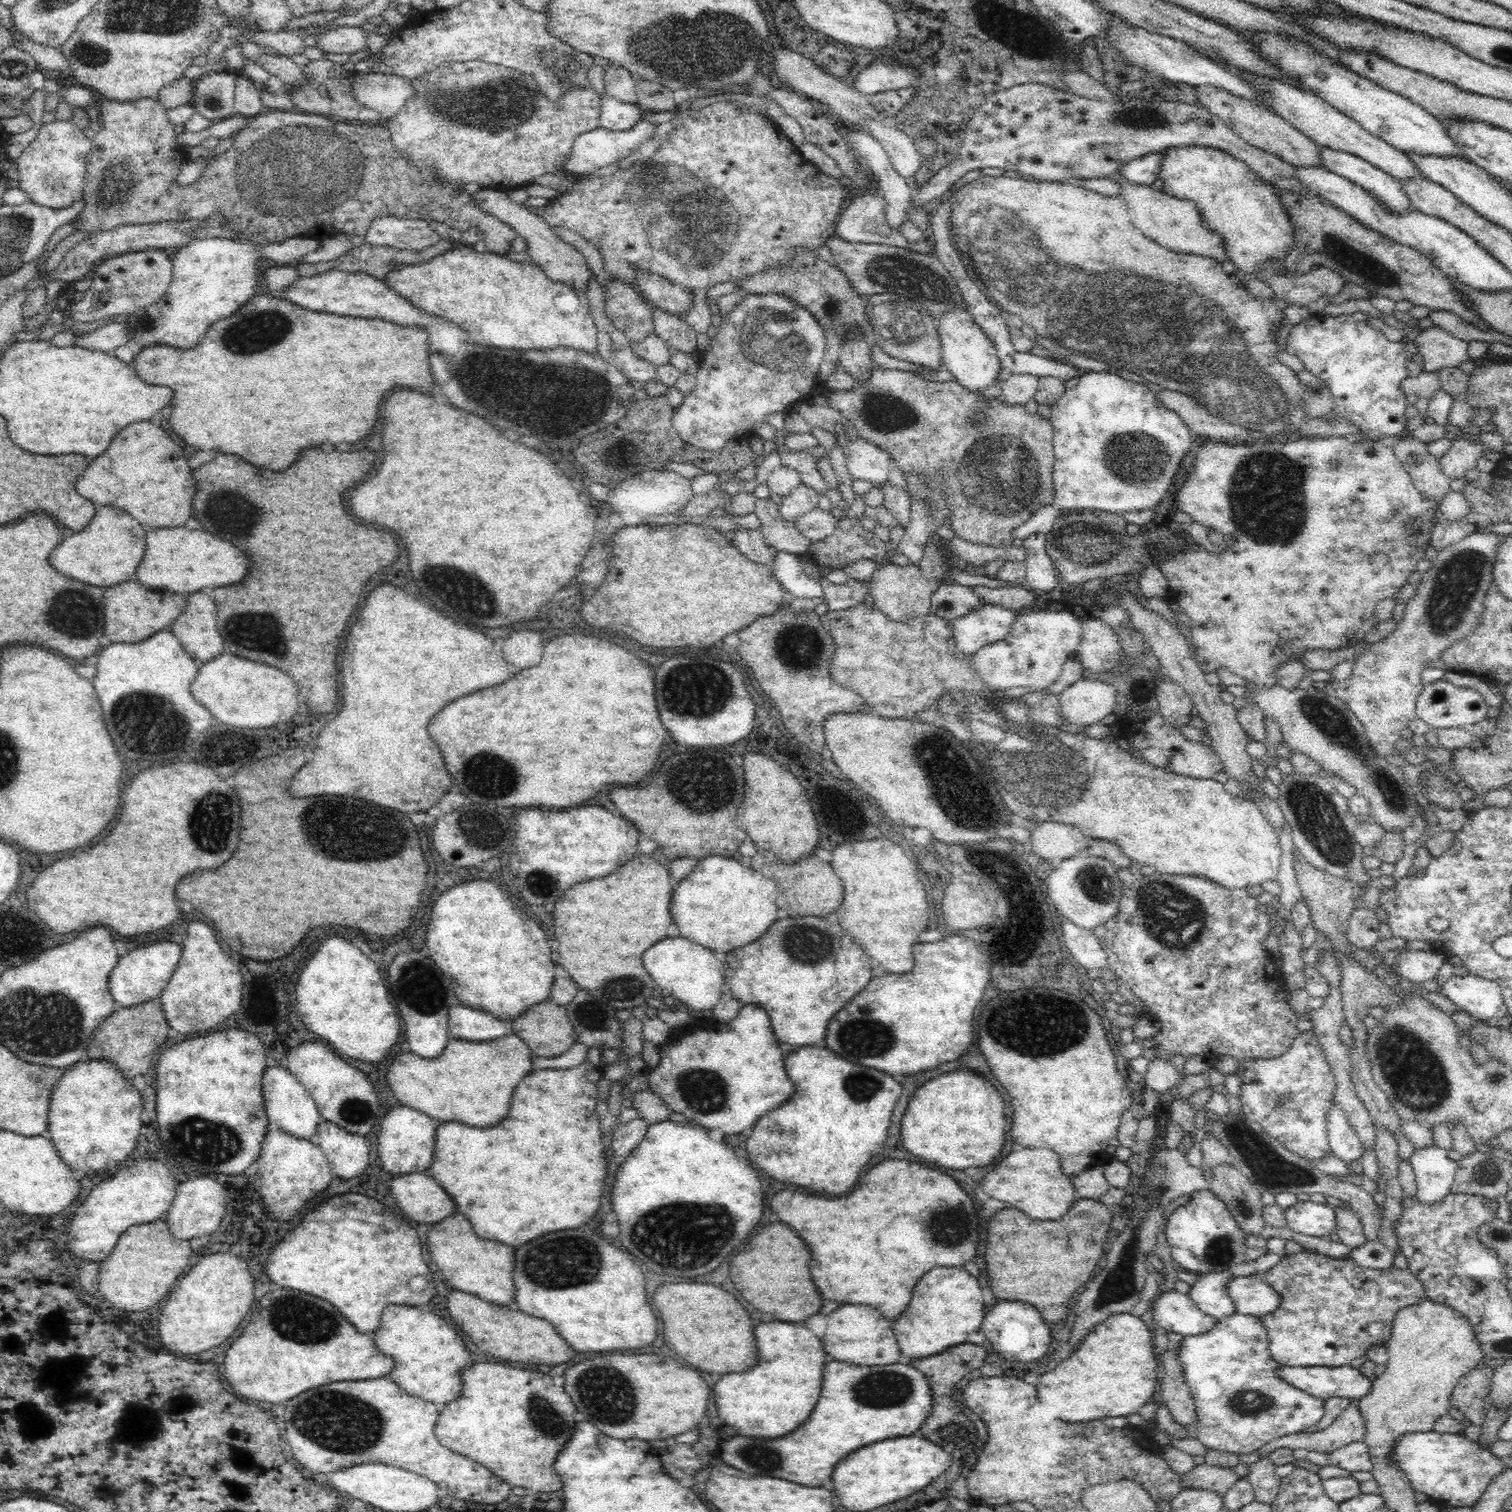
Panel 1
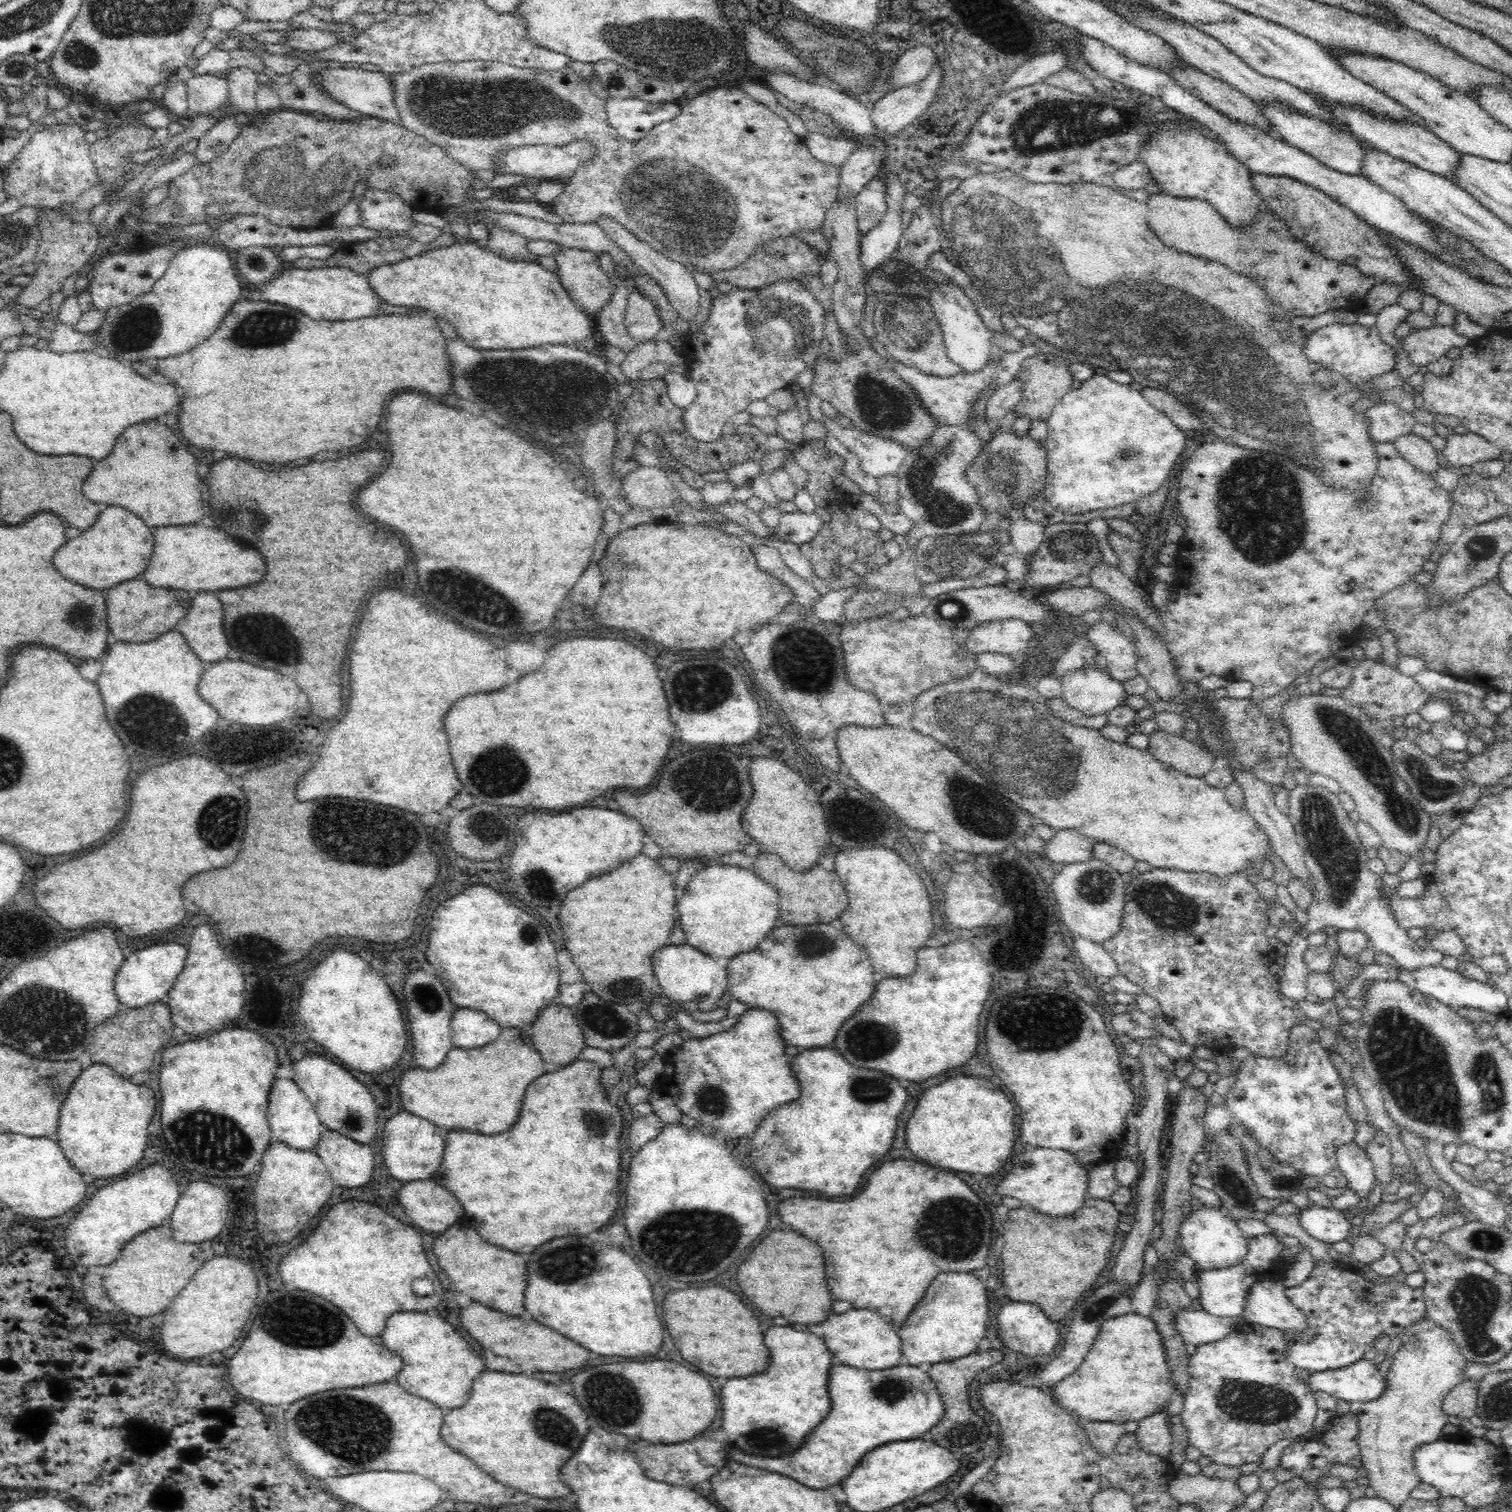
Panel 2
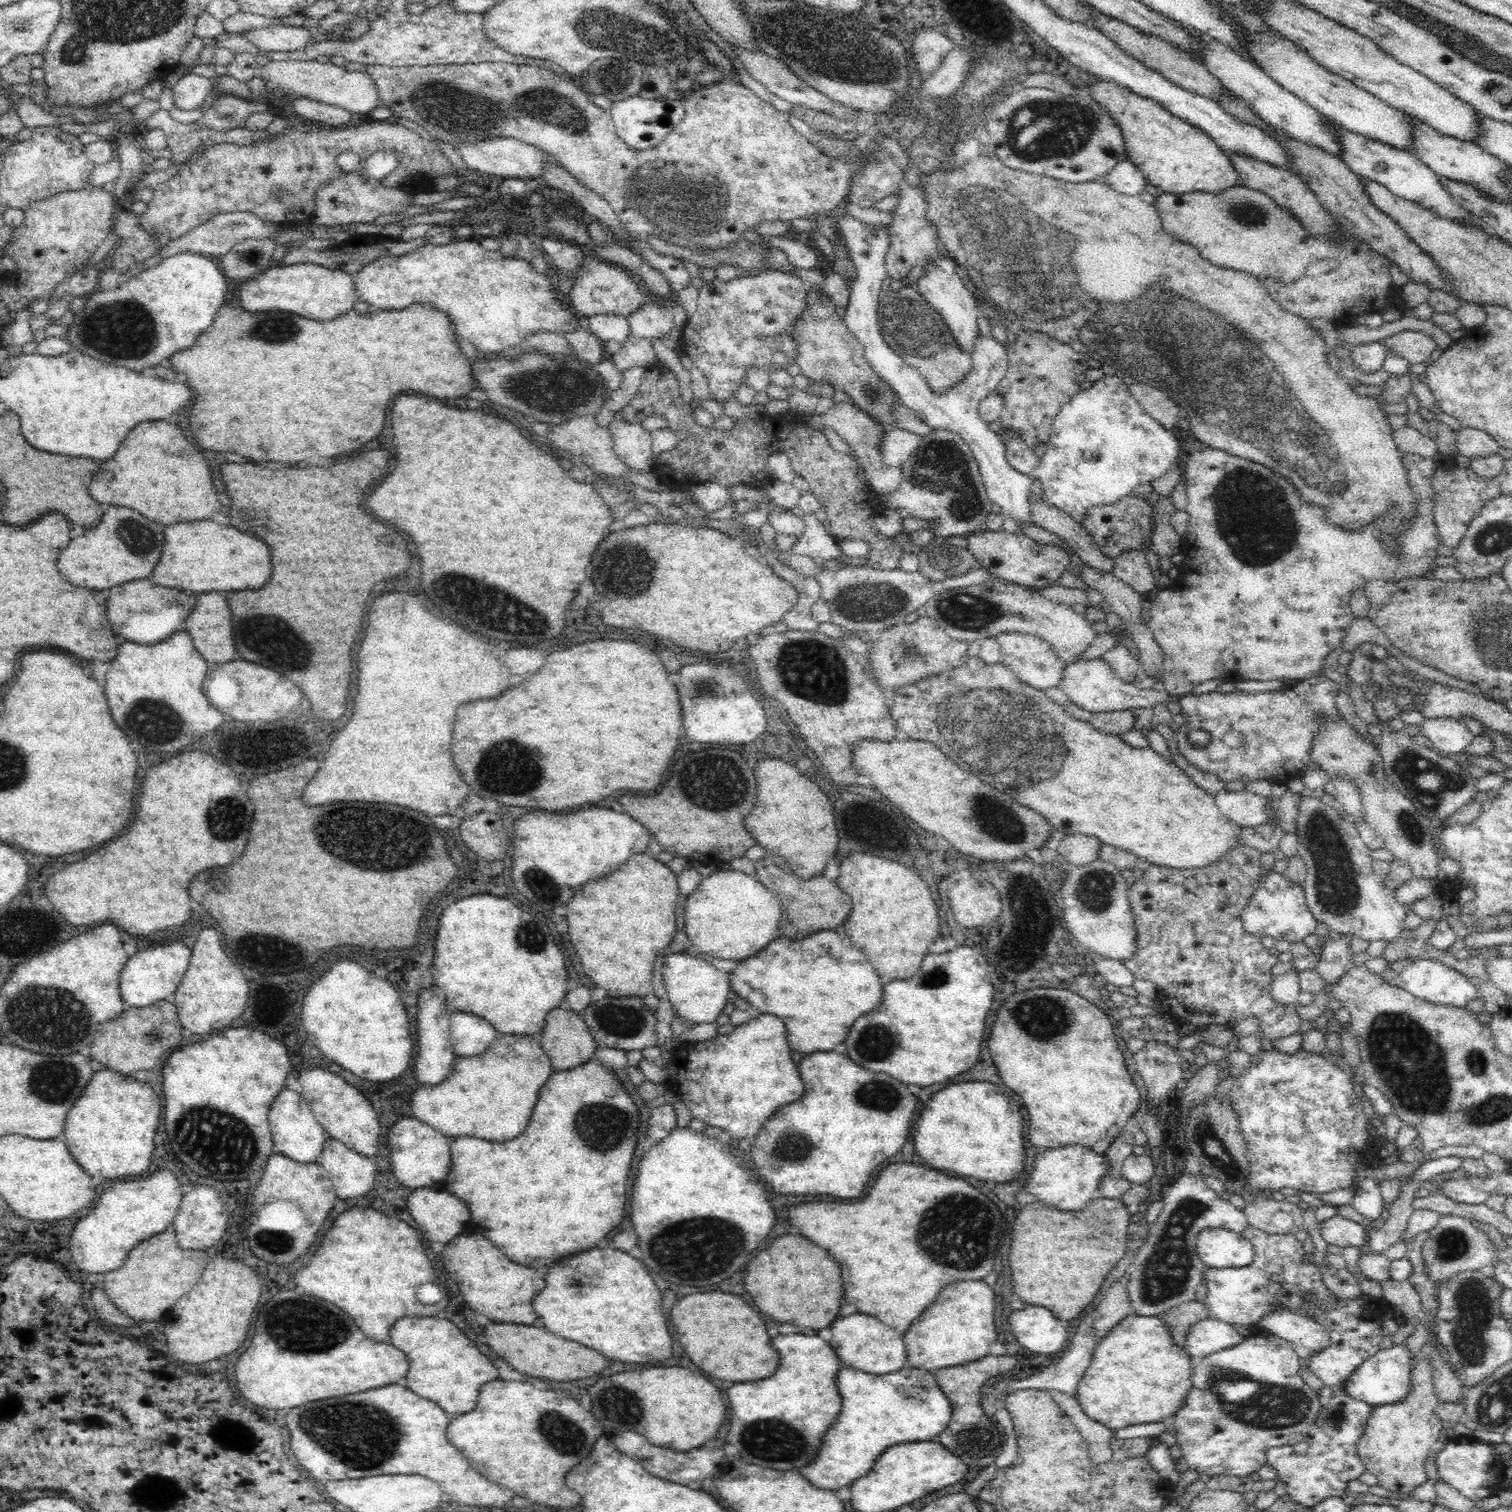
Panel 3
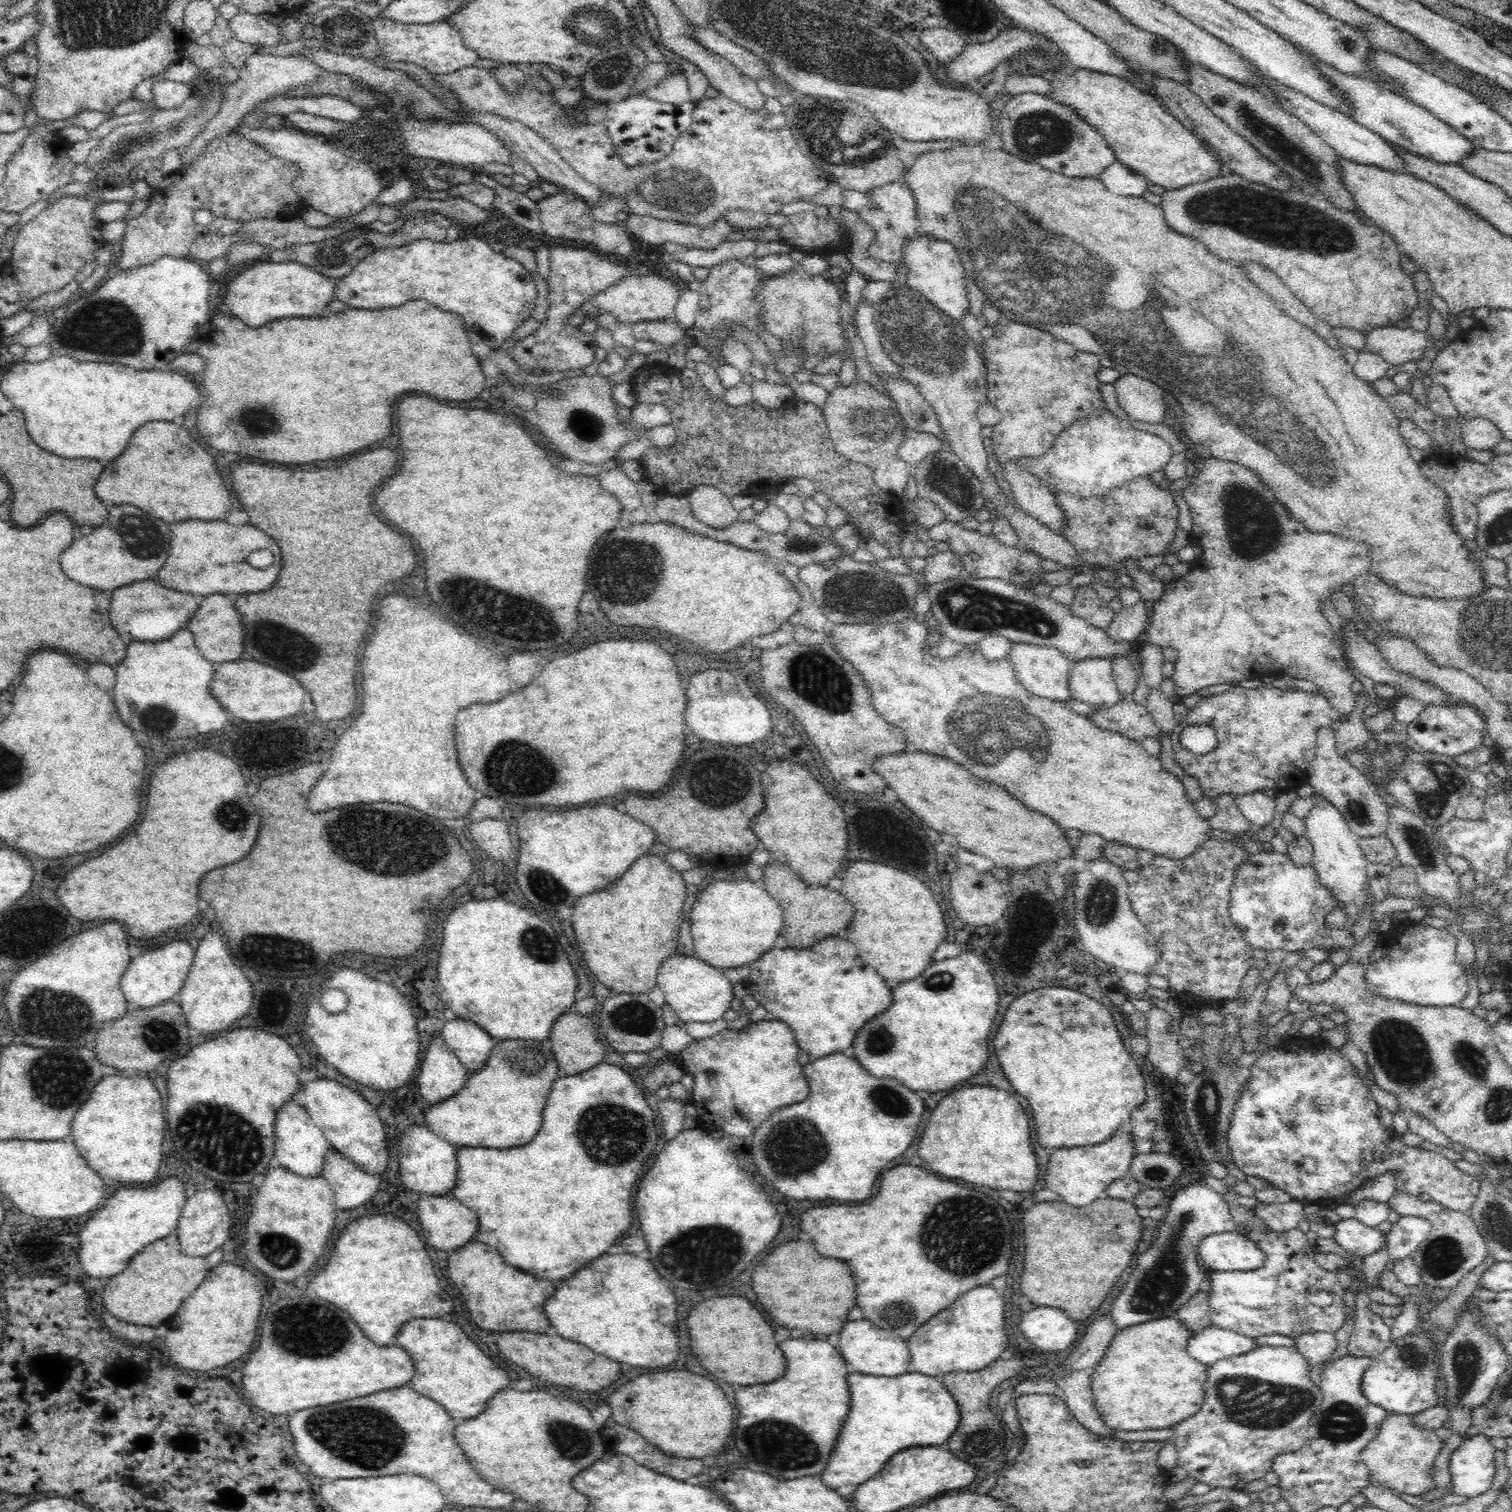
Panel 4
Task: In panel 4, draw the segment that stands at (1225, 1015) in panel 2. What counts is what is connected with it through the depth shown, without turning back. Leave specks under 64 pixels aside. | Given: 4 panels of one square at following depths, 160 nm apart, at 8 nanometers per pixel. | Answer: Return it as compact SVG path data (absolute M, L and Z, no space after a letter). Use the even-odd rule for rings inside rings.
M1212 838L1203 842L1187 859L1174 860L1155 856L1150 864L1141 868L1139 881L1129 886L1132 911L1148 929L1152 938L1156 939L1158 956L1150 972L1144 975L1160 975L1168 979L1168 991L1176 997L1175 1003L1182 1010L1213 1007L1214 1002L1220 1001L1232 1001L1244 1006L1248 1000L1248 996L1240 992L1240 986L1247 971L1254 966L1254 948L1244 940L1240 929L1232 923L1229 902L1237 868L1247 863L1250 855L1243 846L1238 846L1236 841Z

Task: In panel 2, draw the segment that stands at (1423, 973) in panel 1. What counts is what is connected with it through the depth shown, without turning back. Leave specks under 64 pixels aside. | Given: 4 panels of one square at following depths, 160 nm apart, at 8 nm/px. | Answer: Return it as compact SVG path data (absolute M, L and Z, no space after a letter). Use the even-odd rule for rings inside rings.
M1297 784L1289 796L1288 819L1295 829L1298 844L1304 850L1314 887L1304 933L1318 932L1322 926L1335 926L1340 931L1359 928L1368 935L1371 948L1390 955L1401 969L1415 971L1438 966L1442 953L1432 946L1424 948L1413 941L1408 937L1407 930L1396 923L1397 919L1389 908L1390 891L1385 889L1381 875L1368 869L1366 849L1359 840L1355 822L1340 803L1339 796L1310 784Z

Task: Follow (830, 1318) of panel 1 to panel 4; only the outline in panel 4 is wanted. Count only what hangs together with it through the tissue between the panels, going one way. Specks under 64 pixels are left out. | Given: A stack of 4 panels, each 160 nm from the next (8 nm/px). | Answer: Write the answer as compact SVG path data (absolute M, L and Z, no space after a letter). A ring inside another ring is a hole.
M850 1320L840 1330L840 1354L844 1356L846 1364L851 1370L871 1376L894 1377L905 1374L910 1370L910 1351L907 1342L894 1332L880 1330L870 1320Z

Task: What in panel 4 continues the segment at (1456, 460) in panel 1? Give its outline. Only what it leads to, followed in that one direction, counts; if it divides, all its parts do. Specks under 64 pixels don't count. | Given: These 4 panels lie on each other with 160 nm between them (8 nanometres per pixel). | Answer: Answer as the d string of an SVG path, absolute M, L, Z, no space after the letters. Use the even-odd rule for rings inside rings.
M1472 418L1460 424L1463 446L1491 450L1502 440L1500 430L1490 420Z

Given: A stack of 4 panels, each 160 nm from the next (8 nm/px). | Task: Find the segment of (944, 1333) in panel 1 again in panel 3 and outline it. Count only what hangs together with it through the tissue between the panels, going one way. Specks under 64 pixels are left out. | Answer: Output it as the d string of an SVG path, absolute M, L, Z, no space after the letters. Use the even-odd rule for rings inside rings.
M962 1280L946 1284L936 1300L910 1324L903 1334L907 1354L907 1366L938 1370L939 1368L956 1366L958 1364L978 1360L988 1353L988 1347L996 1340L994 1330L994 1292L982 1280Z

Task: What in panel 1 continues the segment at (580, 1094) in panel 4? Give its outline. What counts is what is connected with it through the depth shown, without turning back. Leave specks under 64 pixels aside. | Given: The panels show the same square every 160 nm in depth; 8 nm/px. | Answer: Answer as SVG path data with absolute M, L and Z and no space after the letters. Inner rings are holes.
M588 1047L584 1062L578 1066L544 1068L526 1074L514 1090L508 1116L498 1126L474 1127L452 1120L441 1122L436 1128L432 1164L424 1172L450 1194L458 1212L470 1218L478 1237L520 1246L544 1232L576 1228L596 1214L607 1166L600 1144L603 1136L600 1121L596 1122L598 1080L605 1068L602 1051L598 1047Z

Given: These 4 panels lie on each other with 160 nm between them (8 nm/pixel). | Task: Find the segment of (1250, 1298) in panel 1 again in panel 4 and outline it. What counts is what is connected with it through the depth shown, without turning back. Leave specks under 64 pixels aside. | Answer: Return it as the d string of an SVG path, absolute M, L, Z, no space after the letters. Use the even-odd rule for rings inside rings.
M1324 1330L1298 1332L1298 1336L1292 1337L1293 1347L1308 1361L1308 1370L1327 1362L1337 1348L1337 1340L1333 1332L1324 1332Z

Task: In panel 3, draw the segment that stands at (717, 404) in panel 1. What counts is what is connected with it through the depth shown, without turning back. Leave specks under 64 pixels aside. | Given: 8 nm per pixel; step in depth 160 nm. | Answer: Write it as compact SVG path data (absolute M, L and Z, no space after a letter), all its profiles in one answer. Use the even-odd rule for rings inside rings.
M768 269L752 276L734 278L729 282L715 279L699 291L698 310L688 319L681 333L679 350L690 357L694 367L700 369L708 381L710 398L723 405L734 398L734 392L745 380L752 367L764 369L770 374L780 369L788 370L795 365L798 335L795 322L808 310L806 284L796 275Z

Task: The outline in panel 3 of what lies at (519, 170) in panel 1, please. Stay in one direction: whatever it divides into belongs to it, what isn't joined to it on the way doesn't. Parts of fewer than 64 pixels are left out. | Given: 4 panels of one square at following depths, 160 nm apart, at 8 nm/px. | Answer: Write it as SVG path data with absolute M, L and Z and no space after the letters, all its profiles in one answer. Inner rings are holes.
M502 61L466 63L466 64L432 64L430 66L415 67L385 67L379 64L368 65L366 72L374 79L380 102L383 106L392 110L397 116L407 118L414 123L414 127L425 133L431 139L441 140L457 147L462 143L473 143L496 137L513 138L526 144L533 144L536 148L551 154L560 165L568 172L572 173L573 178L580 182L580 185L586 191L594 191L608 201L612 210L619 216L621 224L628 232L641 238L648 238L650 235L658 237L668 243L676 244L680 247L690 249L727 249L732 243L741 239L743 232L754 231L758 223L772 222L781 220L799 219L802 217L818 216L828 213L834 209L844 196L850 191L850 174L852 167L840 158L828 156L816 148L804 135L800 134L789 121L789 115L776 109L768 102L764 102L754 94L754 92L743 85L732 83L731 81L714 82L707 86L697 87L690 95L681 98L684 105L684 116L682 120L666 136L662 142L654 144L652 148L646 150L636 150L630 148L618 135L615 129L611 110L604 110L597 104L590 101L589 94L582 92L579 87L568 79L560 76L546 67L538 65L516 65L514 63L505 63Z

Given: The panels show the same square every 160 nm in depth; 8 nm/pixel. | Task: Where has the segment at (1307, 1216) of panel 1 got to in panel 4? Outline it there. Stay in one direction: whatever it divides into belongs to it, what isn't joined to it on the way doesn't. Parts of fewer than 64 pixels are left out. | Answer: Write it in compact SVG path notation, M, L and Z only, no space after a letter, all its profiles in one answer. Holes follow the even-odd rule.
M1356 1218L1340 1219L1334 1230L1334 1241L1348 1253L1364 1258L1382 1249L1385 1239L1375 1227L1362 1224Z

